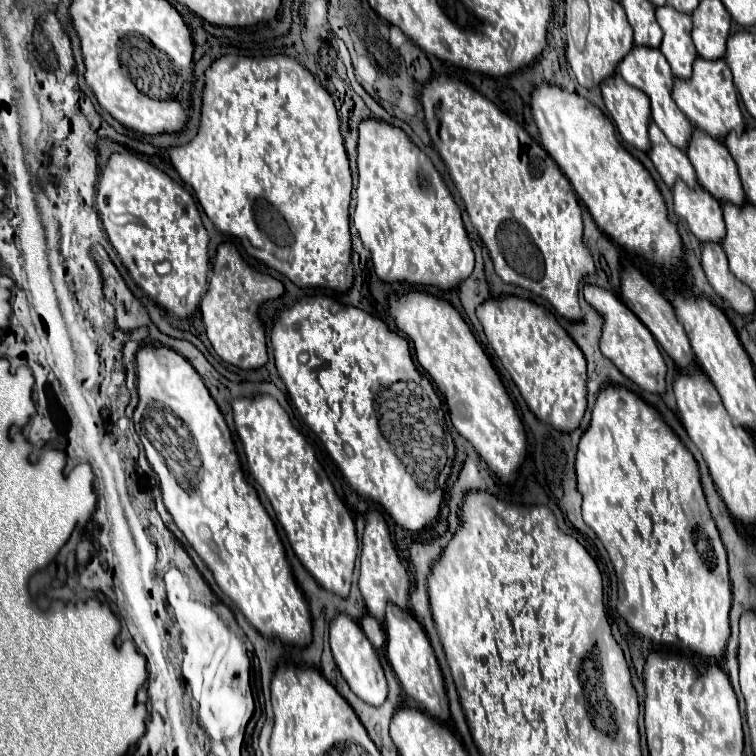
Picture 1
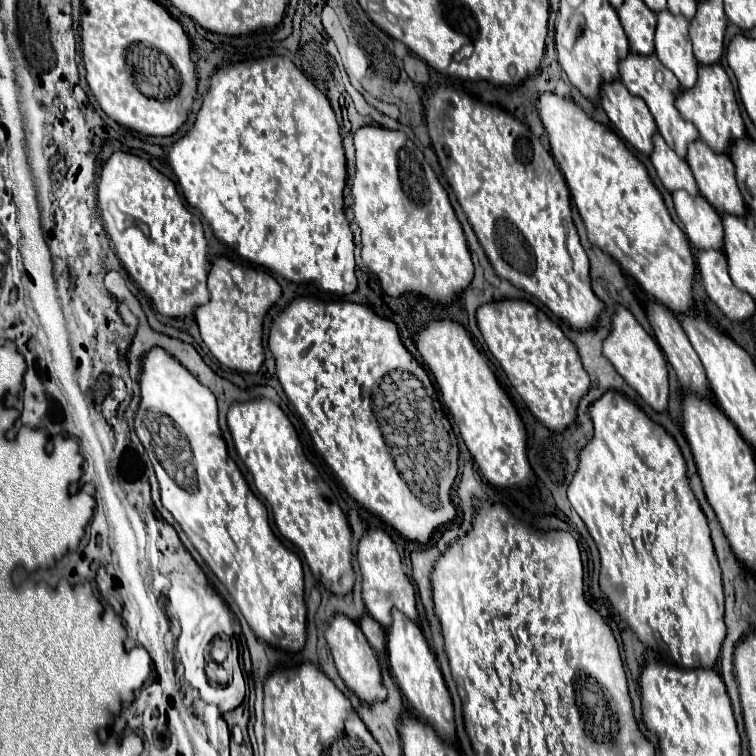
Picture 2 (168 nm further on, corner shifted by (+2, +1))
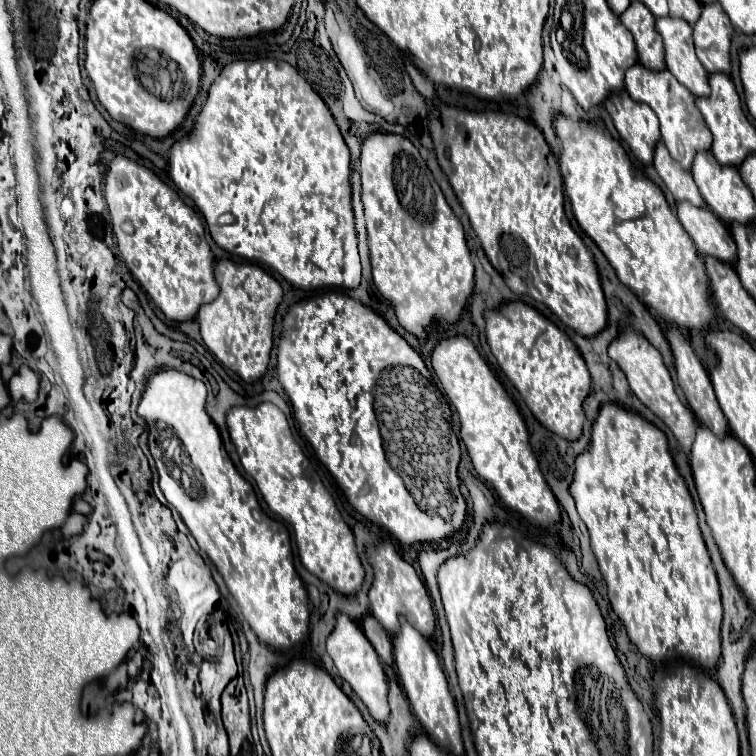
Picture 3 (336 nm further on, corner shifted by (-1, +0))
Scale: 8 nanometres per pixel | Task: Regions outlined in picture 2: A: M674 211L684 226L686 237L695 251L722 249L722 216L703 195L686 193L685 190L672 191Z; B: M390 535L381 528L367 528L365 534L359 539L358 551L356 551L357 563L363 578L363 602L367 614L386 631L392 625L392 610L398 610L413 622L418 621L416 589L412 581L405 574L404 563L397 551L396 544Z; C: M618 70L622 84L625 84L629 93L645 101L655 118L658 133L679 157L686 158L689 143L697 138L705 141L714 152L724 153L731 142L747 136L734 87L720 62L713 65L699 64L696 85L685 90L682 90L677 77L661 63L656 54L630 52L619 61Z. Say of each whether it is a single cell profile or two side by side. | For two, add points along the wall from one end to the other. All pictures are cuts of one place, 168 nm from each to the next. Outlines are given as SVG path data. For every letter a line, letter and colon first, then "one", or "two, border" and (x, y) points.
A: one
B: one
C: two, border (681, 90), (675, 94), (674, 107), (694, 126), (700, 137)

